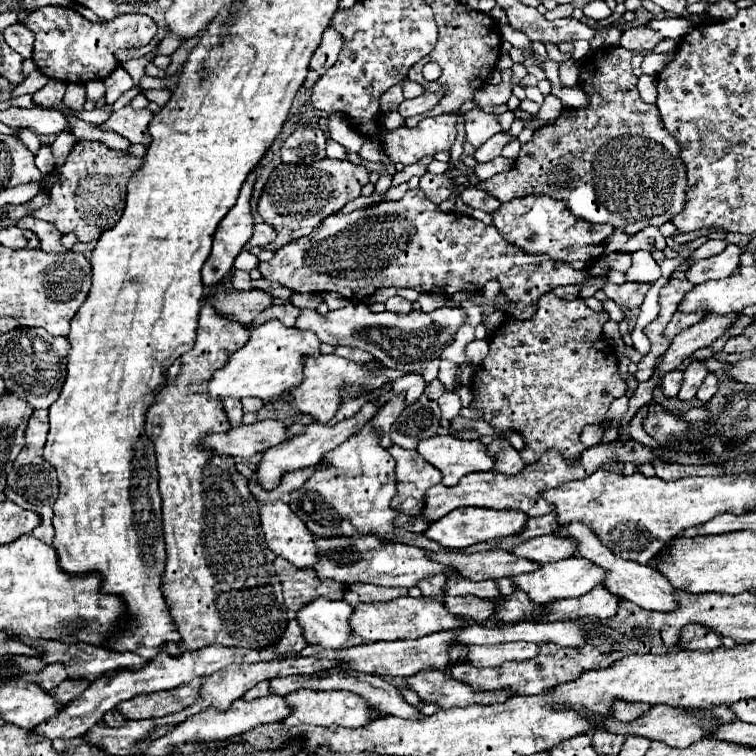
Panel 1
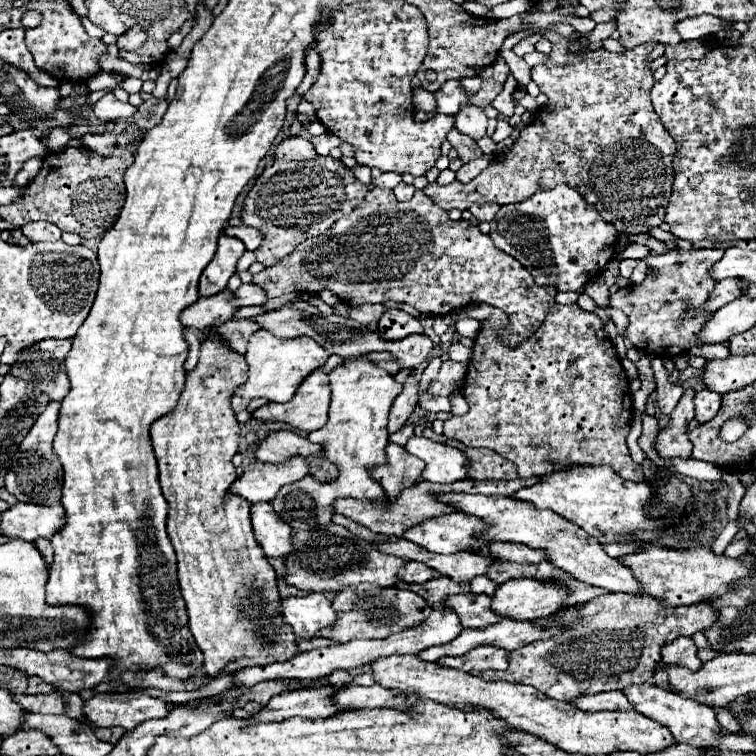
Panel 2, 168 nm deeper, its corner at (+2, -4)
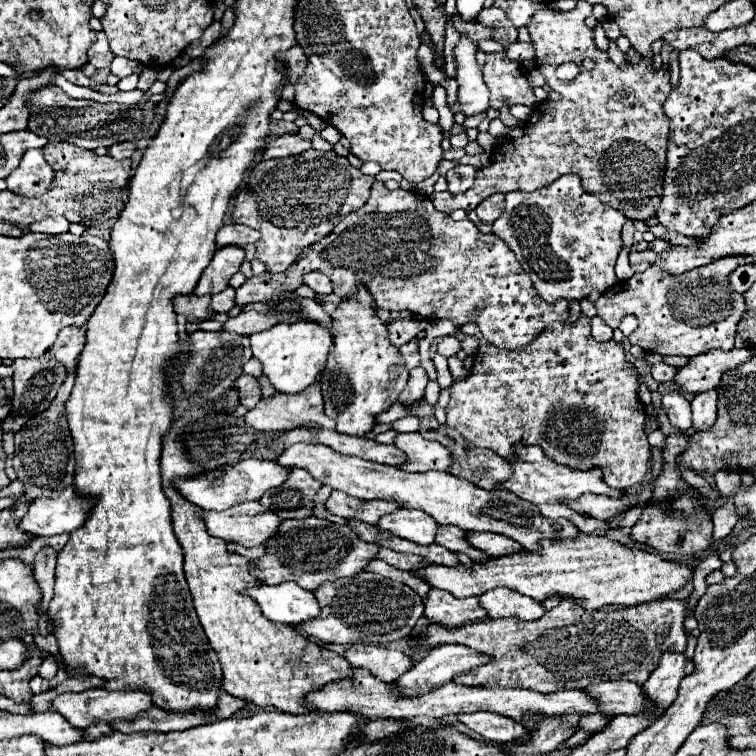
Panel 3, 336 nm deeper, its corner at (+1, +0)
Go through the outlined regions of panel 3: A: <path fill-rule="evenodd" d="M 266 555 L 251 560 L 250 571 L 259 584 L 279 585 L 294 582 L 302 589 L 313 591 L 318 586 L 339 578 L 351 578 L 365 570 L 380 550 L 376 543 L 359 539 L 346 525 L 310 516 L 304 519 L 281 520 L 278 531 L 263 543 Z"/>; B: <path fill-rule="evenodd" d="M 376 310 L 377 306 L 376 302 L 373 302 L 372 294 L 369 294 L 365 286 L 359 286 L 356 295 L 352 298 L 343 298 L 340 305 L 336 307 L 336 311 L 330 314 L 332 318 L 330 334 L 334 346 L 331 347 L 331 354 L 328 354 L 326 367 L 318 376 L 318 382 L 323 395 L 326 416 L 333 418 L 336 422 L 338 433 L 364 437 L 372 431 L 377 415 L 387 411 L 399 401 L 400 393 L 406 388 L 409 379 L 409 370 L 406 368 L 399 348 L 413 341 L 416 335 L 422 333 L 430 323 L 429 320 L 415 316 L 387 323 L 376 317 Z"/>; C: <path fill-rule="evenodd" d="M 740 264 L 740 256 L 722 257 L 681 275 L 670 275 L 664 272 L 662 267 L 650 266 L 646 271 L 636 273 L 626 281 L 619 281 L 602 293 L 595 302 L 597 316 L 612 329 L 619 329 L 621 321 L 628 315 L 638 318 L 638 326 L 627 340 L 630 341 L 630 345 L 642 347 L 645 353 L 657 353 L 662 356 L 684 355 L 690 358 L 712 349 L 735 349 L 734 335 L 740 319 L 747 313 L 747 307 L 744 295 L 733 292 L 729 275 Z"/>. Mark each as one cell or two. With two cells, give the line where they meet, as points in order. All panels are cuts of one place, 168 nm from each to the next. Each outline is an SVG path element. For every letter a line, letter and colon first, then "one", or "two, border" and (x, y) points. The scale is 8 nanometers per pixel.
A: one
B: two, border (387, 323), (388, 338), (398, 348)
C: one

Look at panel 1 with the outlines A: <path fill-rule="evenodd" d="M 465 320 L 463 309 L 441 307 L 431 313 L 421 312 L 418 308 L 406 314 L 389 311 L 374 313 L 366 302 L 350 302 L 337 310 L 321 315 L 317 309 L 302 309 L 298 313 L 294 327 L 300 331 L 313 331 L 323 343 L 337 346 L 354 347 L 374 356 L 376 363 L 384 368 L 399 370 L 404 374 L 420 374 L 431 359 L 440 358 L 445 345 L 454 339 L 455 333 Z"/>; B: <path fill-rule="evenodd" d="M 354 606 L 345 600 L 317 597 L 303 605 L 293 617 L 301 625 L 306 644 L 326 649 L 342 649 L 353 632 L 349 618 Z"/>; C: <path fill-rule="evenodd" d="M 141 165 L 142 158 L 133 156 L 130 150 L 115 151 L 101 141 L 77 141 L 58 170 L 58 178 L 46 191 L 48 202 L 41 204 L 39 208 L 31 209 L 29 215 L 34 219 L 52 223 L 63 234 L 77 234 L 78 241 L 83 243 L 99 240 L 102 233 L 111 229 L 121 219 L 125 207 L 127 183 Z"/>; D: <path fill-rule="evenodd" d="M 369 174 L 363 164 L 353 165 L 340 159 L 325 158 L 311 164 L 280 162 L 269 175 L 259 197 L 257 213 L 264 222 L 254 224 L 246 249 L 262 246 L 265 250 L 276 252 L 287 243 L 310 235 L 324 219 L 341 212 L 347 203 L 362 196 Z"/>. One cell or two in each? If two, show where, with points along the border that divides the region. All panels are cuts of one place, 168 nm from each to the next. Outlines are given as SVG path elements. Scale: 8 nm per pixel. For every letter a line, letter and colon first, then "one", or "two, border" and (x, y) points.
A: one
B: one
C: one
D: two, border (264, 222), (275, 231), (275, 238), (262, 246)

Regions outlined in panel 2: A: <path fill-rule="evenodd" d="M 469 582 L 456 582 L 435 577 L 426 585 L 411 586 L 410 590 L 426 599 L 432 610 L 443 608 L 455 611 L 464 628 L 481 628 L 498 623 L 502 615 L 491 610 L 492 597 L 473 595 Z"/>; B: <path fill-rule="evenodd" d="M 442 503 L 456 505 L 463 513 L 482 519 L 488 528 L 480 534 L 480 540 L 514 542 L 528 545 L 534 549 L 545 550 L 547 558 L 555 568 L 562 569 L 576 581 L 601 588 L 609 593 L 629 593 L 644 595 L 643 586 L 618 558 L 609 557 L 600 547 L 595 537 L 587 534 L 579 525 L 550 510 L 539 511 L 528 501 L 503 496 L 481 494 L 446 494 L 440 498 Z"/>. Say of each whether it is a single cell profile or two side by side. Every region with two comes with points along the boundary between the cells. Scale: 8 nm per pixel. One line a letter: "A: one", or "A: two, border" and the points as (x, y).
A: two, border (469, 592), (452, 594), (444, 602), (445, 607)
B: one

